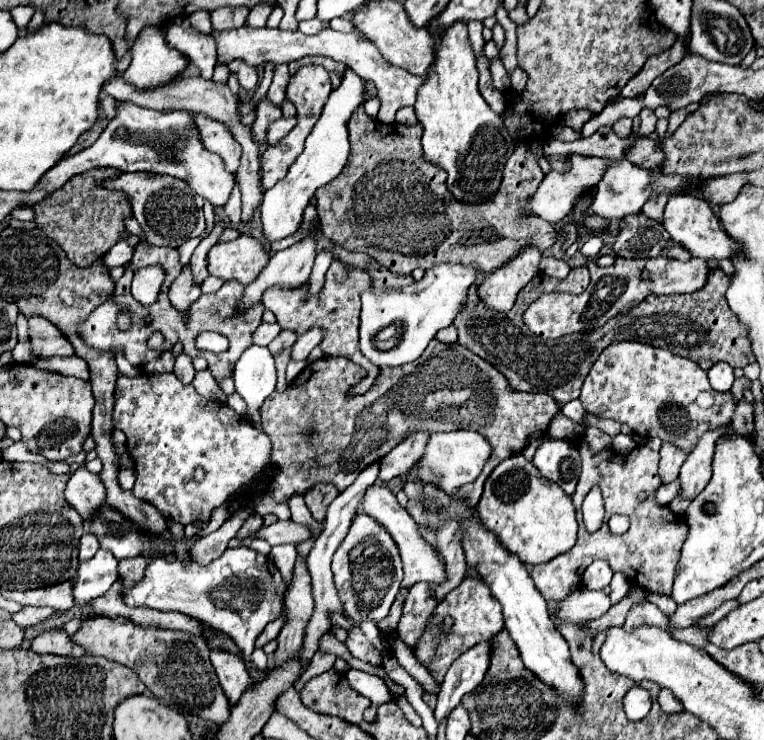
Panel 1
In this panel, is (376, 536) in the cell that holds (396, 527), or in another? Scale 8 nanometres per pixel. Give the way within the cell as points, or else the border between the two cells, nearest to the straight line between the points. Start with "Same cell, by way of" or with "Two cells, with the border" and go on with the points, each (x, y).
Two cells, with the border (359, 512), (366, 514), (366, 516), (371, 516), (394, 539), (394, 542), (398, 547), (398, 552), (403, 564), (403, 580), (399, 590)

